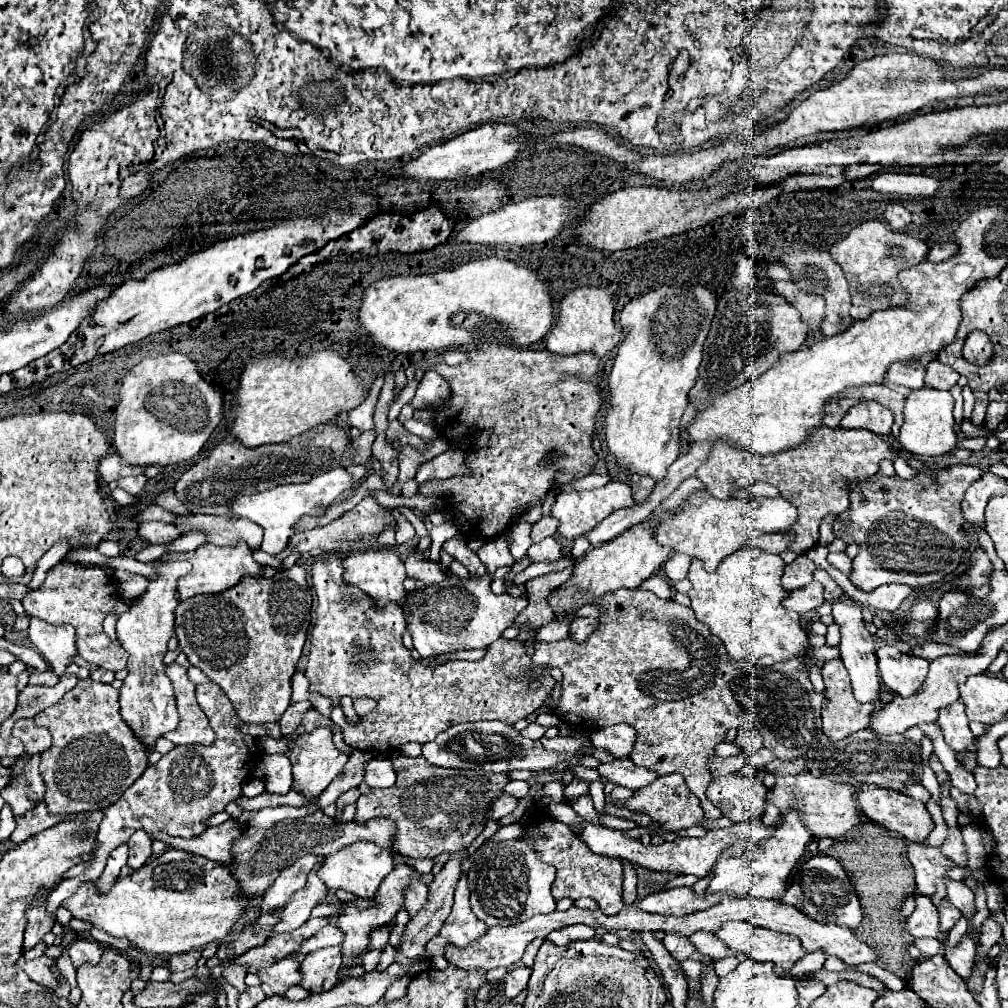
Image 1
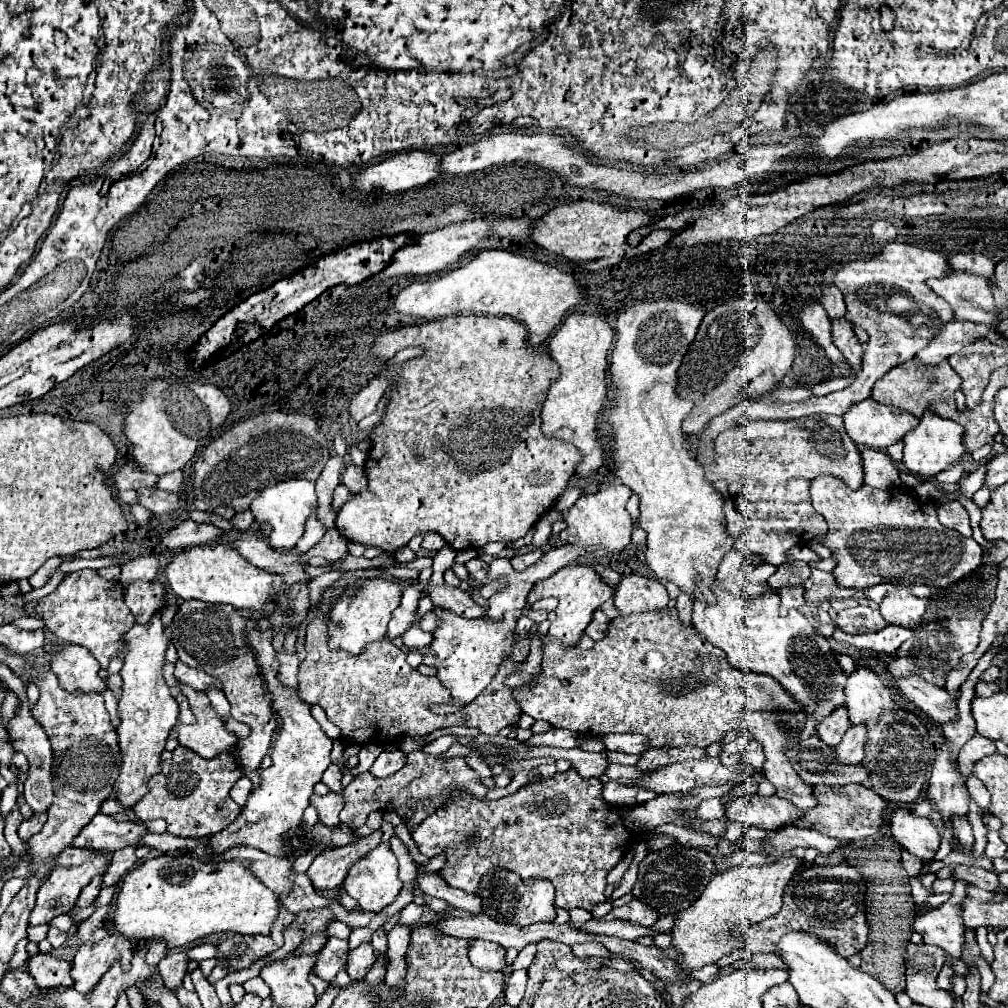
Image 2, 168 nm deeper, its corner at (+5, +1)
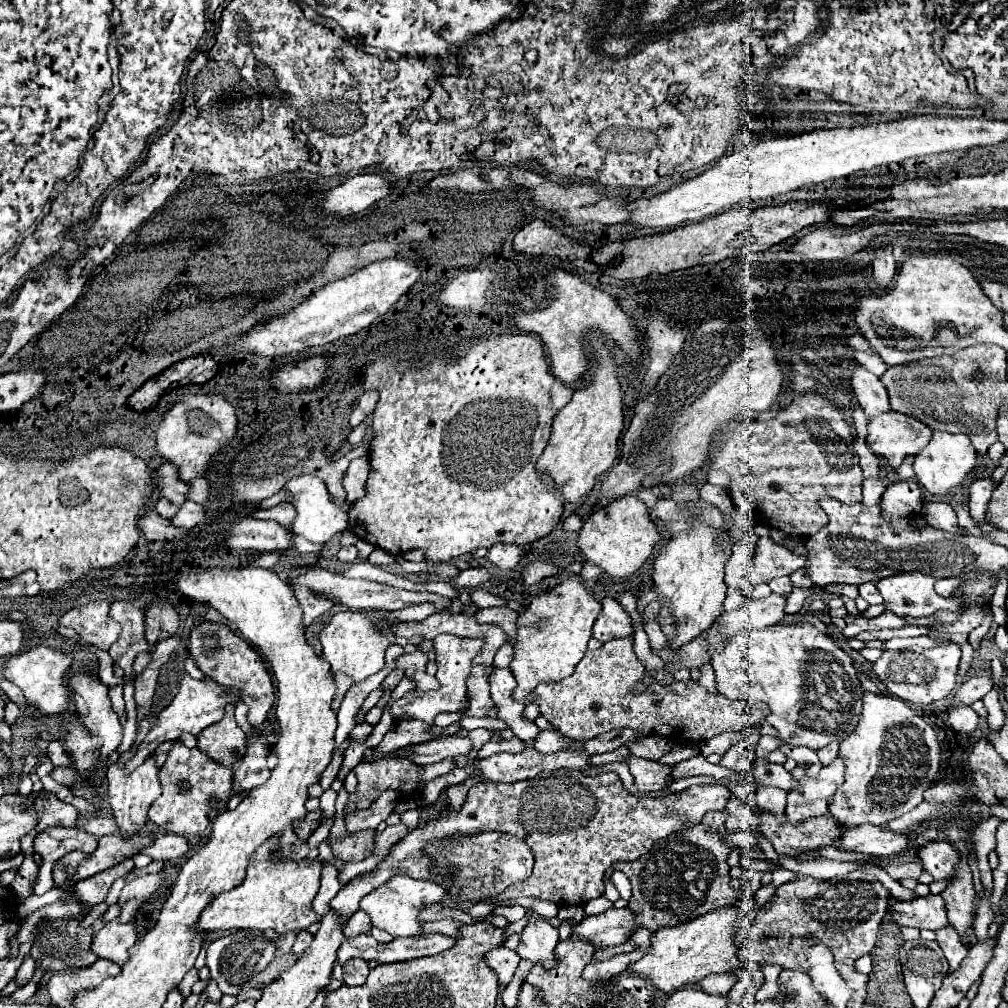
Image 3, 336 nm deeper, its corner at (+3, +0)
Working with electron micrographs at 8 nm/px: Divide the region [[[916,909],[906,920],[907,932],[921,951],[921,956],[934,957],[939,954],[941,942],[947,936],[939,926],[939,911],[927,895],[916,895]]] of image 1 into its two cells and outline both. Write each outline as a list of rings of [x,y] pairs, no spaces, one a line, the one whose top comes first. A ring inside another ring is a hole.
[[[916,895],[916,909],[906,920],[907,932],[912,938],[933,937],[943,941],[947,932],[942,932],[939,926],[939,911],[927,895]]]
[[[933,937],[928,938],[913,938],[913,943],[911,945],[917,946],[921,951],[921,956],[934,957],[939,954],[941,948],[941,941],[934,939]]]

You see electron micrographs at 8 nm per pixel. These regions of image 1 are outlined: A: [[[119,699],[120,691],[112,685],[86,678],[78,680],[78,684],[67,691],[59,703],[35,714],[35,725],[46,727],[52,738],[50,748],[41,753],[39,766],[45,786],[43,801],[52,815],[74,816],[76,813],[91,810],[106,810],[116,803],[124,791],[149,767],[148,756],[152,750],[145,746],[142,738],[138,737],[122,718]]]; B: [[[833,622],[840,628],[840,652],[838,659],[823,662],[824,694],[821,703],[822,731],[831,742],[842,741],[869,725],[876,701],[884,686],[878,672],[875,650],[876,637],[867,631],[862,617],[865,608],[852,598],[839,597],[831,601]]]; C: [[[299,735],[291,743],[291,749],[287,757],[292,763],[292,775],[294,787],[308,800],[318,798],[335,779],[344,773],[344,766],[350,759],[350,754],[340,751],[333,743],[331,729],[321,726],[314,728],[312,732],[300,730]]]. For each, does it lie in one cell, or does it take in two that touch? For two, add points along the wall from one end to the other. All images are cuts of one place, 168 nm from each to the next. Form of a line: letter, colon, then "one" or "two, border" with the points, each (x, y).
A: one
B: two, border (840, 658), (847, 671), (850, 690), (853, 696), (860, 702), (874, 702)
C: one

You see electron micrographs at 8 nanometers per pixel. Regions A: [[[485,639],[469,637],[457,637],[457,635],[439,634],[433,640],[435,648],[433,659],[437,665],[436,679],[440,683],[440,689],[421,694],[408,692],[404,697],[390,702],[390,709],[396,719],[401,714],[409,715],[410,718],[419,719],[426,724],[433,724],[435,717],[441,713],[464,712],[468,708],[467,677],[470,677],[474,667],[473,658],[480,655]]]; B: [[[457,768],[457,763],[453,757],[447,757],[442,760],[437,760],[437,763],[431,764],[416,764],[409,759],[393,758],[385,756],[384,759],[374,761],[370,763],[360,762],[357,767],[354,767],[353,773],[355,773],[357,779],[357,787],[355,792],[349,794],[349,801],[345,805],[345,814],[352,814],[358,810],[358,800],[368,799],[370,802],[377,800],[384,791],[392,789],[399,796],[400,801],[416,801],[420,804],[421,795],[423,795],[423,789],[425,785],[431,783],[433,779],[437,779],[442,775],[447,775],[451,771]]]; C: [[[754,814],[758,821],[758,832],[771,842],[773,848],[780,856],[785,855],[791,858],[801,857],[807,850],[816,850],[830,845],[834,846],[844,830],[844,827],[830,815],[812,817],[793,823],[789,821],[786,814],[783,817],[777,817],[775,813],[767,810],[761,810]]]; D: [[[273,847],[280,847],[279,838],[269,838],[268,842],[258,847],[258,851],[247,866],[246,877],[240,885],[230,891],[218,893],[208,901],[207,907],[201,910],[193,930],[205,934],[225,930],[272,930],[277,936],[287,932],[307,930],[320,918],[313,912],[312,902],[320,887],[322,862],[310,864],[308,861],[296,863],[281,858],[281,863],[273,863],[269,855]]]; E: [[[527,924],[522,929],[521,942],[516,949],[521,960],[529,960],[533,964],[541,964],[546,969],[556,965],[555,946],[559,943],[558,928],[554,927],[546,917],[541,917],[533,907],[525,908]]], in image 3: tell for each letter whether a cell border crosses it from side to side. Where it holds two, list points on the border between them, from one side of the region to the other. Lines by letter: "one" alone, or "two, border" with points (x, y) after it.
A: one
B: one
C: one
D: one
E: one

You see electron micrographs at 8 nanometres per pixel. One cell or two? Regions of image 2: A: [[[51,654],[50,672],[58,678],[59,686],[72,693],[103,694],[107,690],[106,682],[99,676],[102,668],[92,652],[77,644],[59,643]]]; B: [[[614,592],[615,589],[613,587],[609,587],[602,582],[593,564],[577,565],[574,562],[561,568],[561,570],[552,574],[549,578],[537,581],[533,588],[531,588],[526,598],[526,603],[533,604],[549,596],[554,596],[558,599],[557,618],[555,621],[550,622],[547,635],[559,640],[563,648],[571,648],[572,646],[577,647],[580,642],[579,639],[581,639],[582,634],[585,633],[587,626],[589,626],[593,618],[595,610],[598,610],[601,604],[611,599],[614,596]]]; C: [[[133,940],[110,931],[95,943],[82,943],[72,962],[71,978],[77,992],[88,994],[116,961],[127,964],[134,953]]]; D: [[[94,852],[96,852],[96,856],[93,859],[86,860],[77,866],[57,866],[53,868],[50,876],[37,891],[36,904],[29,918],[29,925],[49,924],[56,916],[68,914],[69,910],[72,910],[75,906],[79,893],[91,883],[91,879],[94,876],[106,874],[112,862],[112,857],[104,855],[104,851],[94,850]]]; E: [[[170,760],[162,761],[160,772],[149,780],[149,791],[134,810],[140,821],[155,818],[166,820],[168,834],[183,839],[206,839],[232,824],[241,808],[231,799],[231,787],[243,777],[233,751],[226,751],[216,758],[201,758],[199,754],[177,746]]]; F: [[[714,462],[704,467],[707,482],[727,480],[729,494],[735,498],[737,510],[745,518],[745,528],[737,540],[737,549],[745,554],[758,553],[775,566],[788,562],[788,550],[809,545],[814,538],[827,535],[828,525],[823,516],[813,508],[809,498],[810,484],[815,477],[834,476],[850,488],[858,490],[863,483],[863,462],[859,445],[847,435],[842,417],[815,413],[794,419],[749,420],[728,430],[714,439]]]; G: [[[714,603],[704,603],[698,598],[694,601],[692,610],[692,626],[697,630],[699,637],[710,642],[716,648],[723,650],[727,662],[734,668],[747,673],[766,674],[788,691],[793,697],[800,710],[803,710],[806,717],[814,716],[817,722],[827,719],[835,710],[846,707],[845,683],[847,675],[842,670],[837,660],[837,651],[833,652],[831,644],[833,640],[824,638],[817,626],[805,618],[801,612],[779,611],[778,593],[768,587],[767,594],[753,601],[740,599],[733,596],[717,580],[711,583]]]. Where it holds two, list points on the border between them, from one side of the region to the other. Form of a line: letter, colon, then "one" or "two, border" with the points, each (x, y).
A: one
B: one
C: one
D: one
E: one
F: one
G: one

